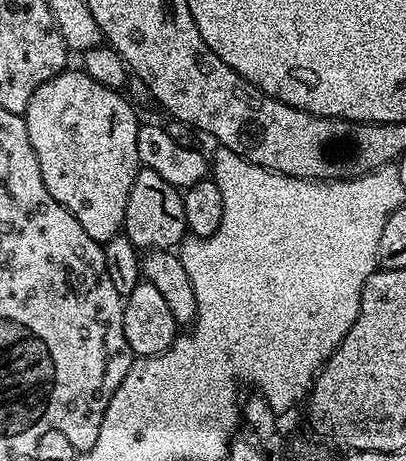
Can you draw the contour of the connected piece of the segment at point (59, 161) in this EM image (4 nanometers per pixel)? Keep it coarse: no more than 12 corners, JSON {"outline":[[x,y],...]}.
{"outline":[[69,67],[23,114],[47,191],[102,243],[142,168],[139,118]]}

